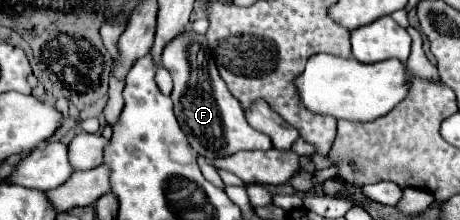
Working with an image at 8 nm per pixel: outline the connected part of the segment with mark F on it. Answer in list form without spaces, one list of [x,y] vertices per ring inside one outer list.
[[[191,24],[187,26],[185,34],[181,34],[181,38],[175,38],[163,50],[161,62],[163,62],[163,68],[167,68],[173,78],[171,100],[175,104],[175,116],[195,152],[213,160],[213,158],[235,154],[239,150],[273,148],[271,140],[265,134],[253,130],[247,124],[239,100],[227,90],[225,82],[221,80],[217,72],[217,66],[213,62],[213,54],[209,54],[205,36],[195,34],[191,30]]]

